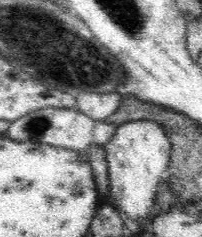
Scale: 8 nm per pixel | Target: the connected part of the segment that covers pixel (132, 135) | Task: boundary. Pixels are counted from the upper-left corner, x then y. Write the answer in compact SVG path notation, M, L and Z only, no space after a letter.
M151 120L131 121L117 127L115 135L107 143L108 182L111 189L111 203L118 213L125 213L129 219L139 220L153 217L157 209L157 191L161 175L170 163L172 145L163 126Z

